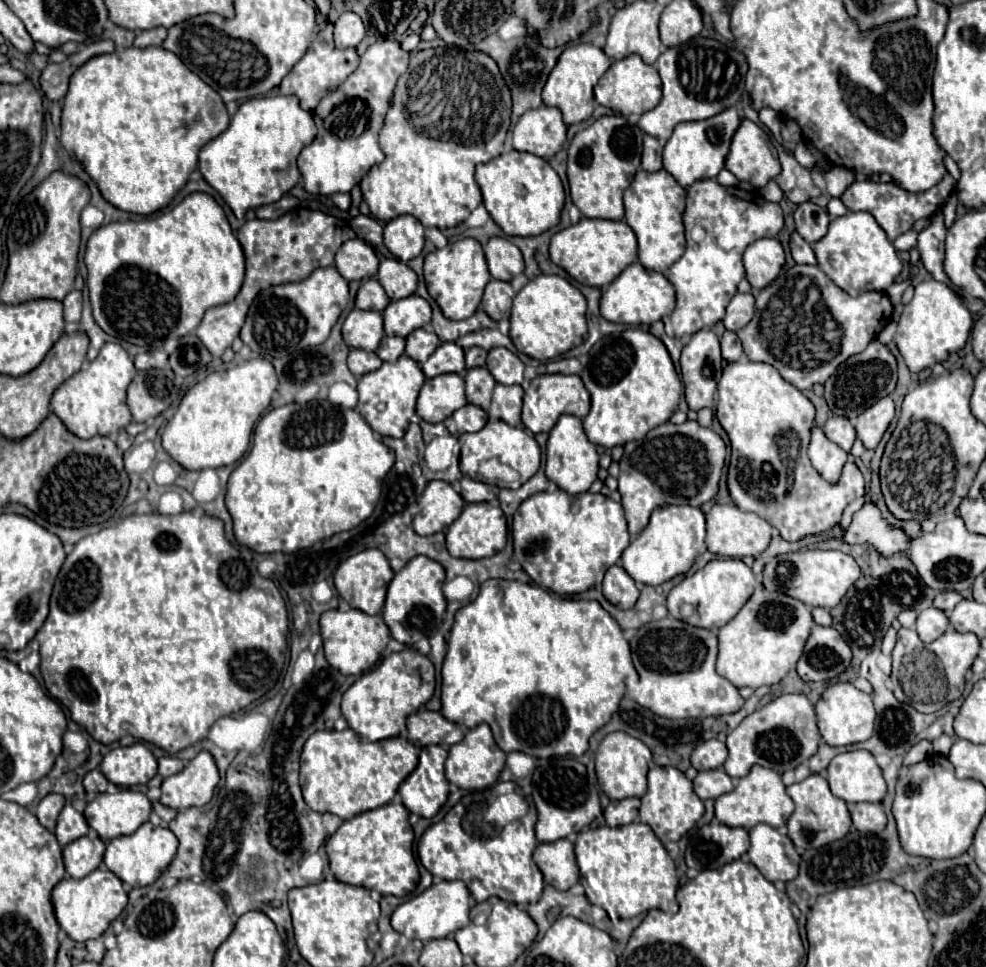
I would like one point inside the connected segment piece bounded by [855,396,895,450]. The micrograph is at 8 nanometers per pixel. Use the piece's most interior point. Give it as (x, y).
(871, 425)

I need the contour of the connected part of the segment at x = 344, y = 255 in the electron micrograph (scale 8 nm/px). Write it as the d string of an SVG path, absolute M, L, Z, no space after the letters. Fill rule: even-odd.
M353 238L339 248L335 256L335 268L345 280L363 280L377 274L379 258L371 244L361 238Z

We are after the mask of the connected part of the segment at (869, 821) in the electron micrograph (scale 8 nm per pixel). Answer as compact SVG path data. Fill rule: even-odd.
M871 802L849 804L849 812L851 812L855 828L861 832L877 834L887 826L887 816L885 816L881 804L871 804Z

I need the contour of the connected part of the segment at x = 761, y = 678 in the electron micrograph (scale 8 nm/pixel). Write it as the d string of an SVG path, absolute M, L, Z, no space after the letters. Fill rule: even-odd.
M759 586L739 614L719 630L717 672L737 688L777 684L801 658L813 624L811 608L801 600Z

